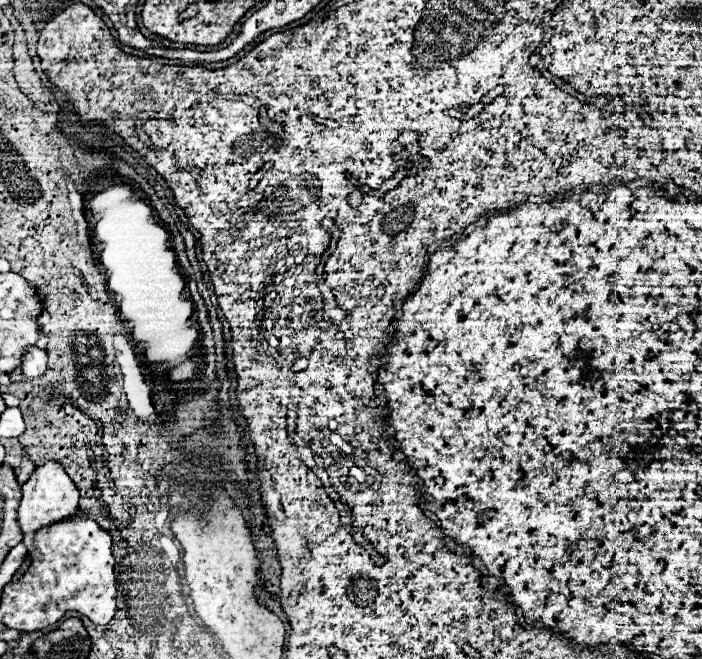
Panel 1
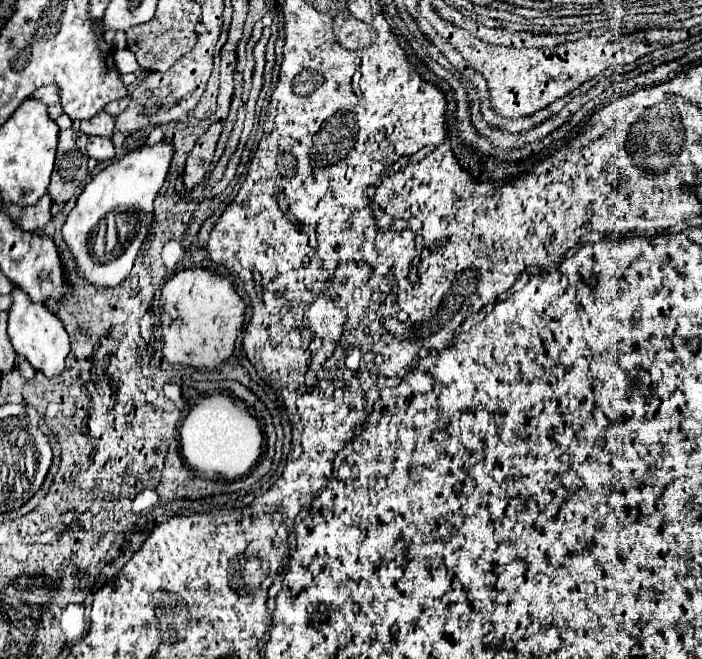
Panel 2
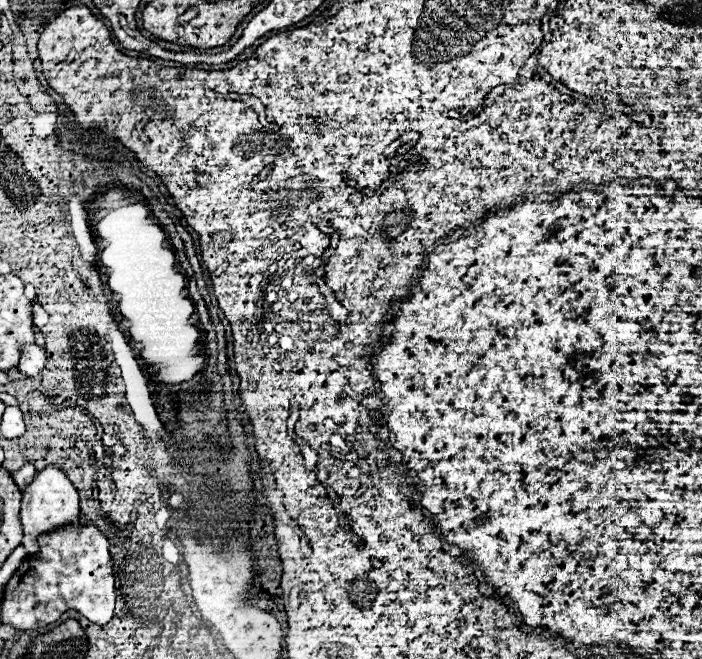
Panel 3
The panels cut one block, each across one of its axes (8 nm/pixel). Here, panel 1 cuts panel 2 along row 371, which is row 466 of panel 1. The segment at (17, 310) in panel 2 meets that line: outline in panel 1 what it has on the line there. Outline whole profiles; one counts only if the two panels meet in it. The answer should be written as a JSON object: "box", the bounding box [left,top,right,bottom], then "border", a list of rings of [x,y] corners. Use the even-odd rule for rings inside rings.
{"box":[18,462,78,550],"border":[[[46,462],[38,468],[34,468],[32,476],[22,484],[22,500],[18,506],[18,522],[24,532],[24,544],[28,550],[34,550],[34,534],[42,526],[50,526],[54,522],[60,522],[64,518],[76,516],[78,510],[78,490],[70,476],[64,472],[60,462]]]}

